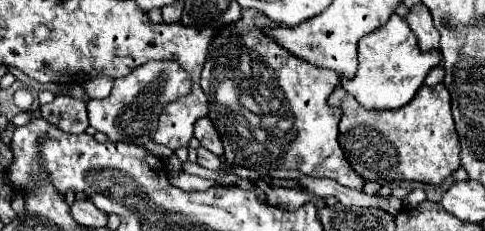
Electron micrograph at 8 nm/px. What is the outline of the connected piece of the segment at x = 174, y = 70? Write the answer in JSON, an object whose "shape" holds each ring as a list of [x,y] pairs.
{"shape":[[[152,60],[134,68],[130,76],[116,78],[112,92],[102,100],[88,100],[88,120],[94,130],[104,132],[110,142],[126,142],[144,146],[152,142],[152,134],[158,128],[158,116],[166,104],[186,96],[192,88],[188,72],[176,60]]]}

